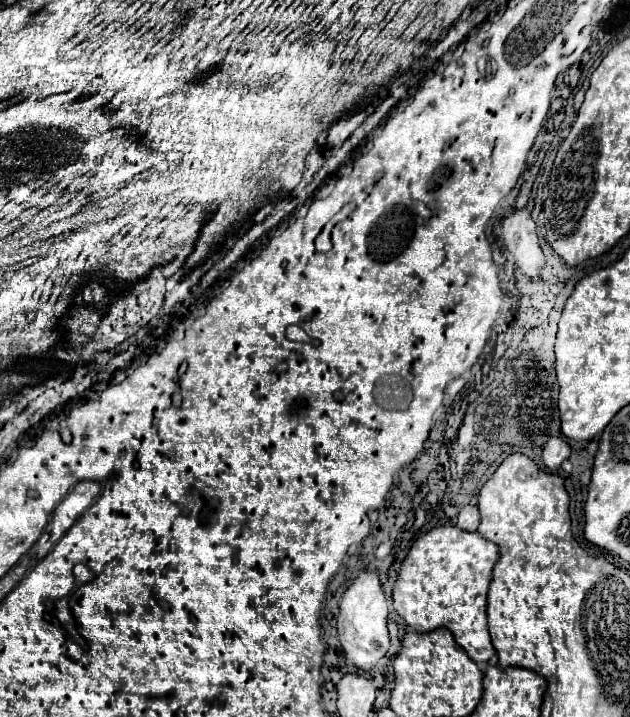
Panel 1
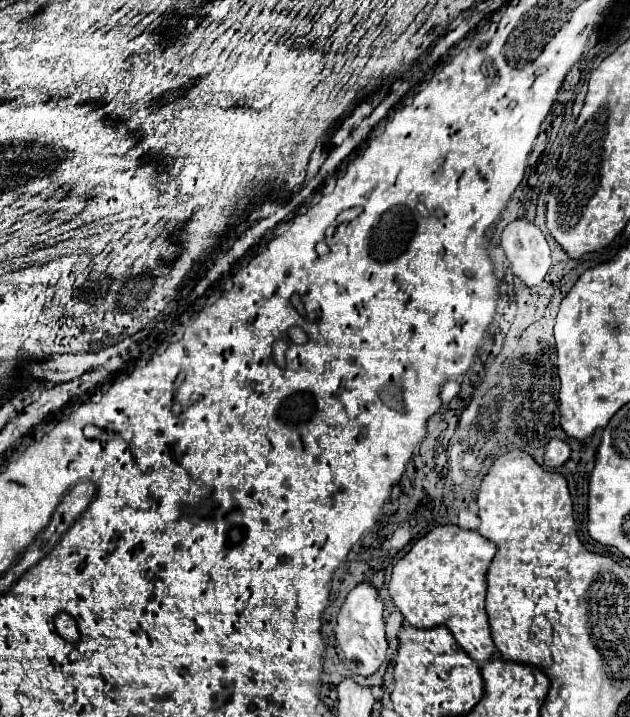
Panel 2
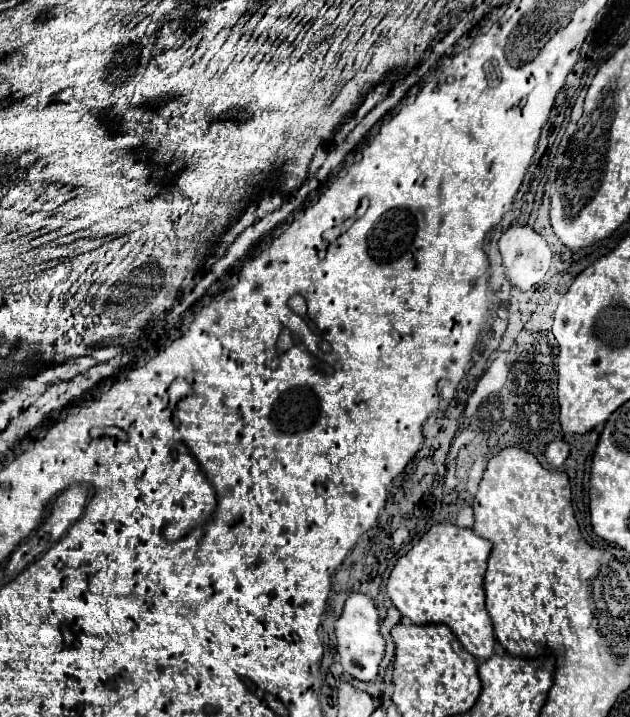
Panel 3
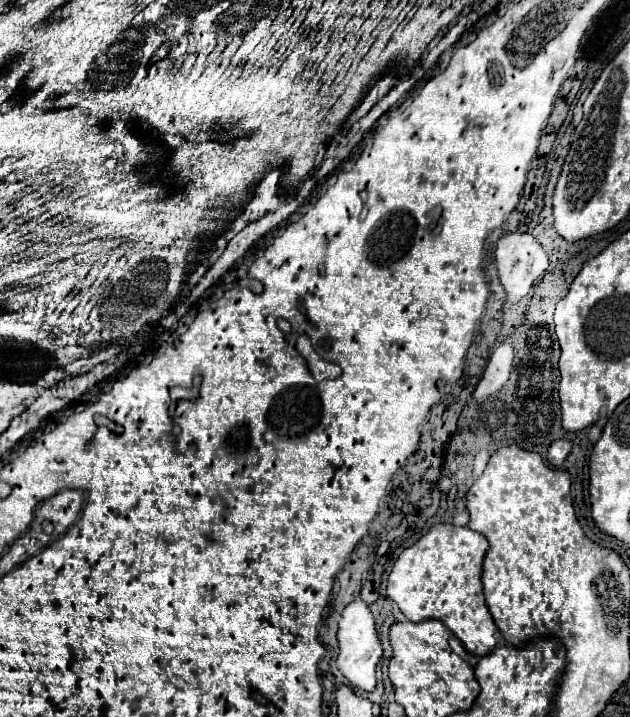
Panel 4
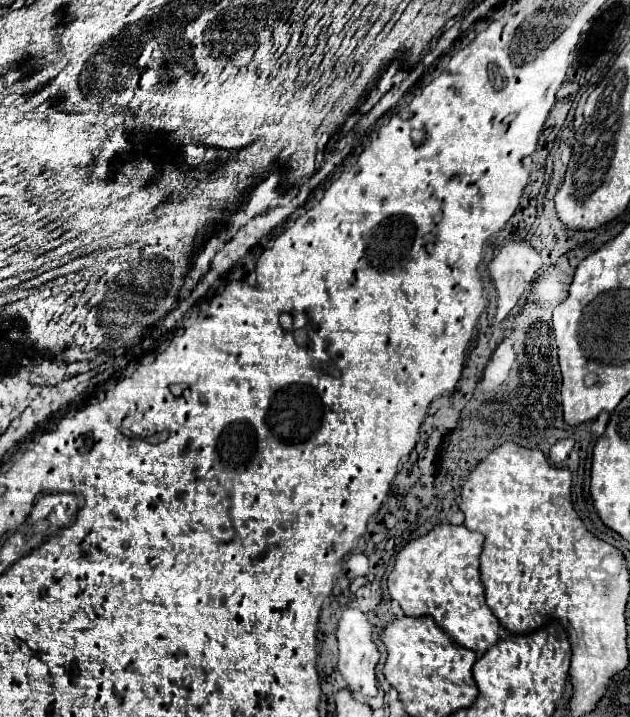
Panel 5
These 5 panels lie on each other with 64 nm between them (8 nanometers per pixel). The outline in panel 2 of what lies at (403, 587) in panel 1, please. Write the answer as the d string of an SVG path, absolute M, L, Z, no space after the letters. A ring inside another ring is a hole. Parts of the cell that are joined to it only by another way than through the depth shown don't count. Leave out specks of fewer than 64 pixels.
M452 524L436 526L394 566L388 586L392 602L408 624L416 628L448 626L468 656L476 662L490 660L496 648L484 610L484 598L486 572L494 554L496 546L474 530L462 530Z

